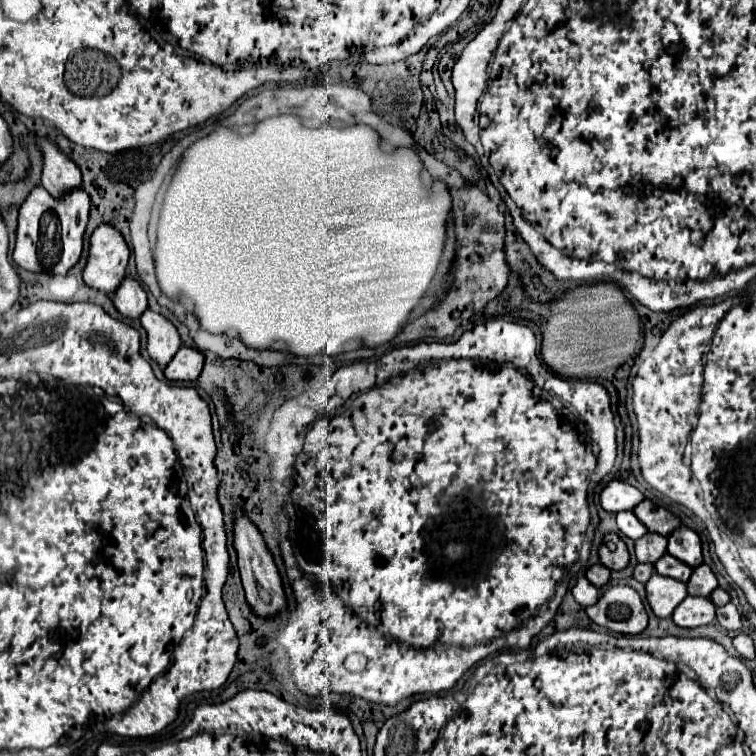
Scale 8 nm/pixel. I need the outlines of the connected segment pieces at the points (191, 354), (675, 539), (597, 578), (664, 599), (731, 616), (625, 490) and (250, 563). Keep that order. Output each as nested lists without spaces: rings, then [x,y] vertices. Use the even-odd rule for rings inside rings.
[[[180,348],[178,354],[174,356],[174,360],[164,368],[164,374],[168,380],[176,380],[176,382],[194,382],[198,380],[200,372],[204,366],[204,356],[198,350],[192,348]]]
[[[680,526],[678,532],[672,532],[668,536],[668,554],[682,560],[690,568],[698,568],[702,564],[700,536],[694,530]]]
[[[592,566],[586,572],[586,578],[596,586],[596,588],[604,588],[610,580],[610,570],[606,566]]]
[[[654,574],[654,576],[646,582],[646,598],[648,598],[648,604],[650,604],[652,612],[654,612],[656,616],[660,616],[660,618],[672,616],[674,608],[676,608],[686,596],[688,596],[686,584],[682,584],[680,580]]]
[[[726,604],[726,606],[718,608],[716,610],[716,620],[724,630],[730,630],[730,632],[740,632],[742,630],[742,618],[740,618],[740,612],[736,610],[734,604]]]
[[[612,480],[602,492],[600,492],[600,504],[608,512],[622,512],[622,510],[634,510],[642,502],[644,494],[622,482],[622,480]]]
[[[240,512],[236,514],[236,526],[234,526],[234,548],[238,552],[238,566],[240,566],[240,578],[242,578],[242,586],[246,590],[246,600],[252,606],[252,610],[256,614],[262,616],[274,616],[278,610],[282,610],[286,606],[286,598],[284,598],[284,590],[282,590],[282,580],[278,574],[278,568],[270,556],[270,552],[266,550],[266,544],[260,536],[260,532],[256,530],[256,526]]]

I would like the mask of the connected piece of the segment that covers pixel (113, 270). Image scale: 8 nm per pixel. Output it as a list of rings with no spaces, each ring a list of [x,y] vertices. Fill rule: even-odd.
[[[98,226],[90,236],[90,256],[84,268],[84,282],[100,292],[114,294],[126,276],[130,250],[110,226]]]

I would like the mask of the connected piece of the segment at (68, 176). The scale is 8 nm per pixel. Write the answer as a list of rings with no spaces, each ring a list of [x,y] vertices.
[[[38,140],[38,146],[44,154],[44,170],[42,170],[42,186],[54,196],[62,200],[62,196],[82,188],[82,176],[78,166],[62,156],[58,148],[48,140]]]

